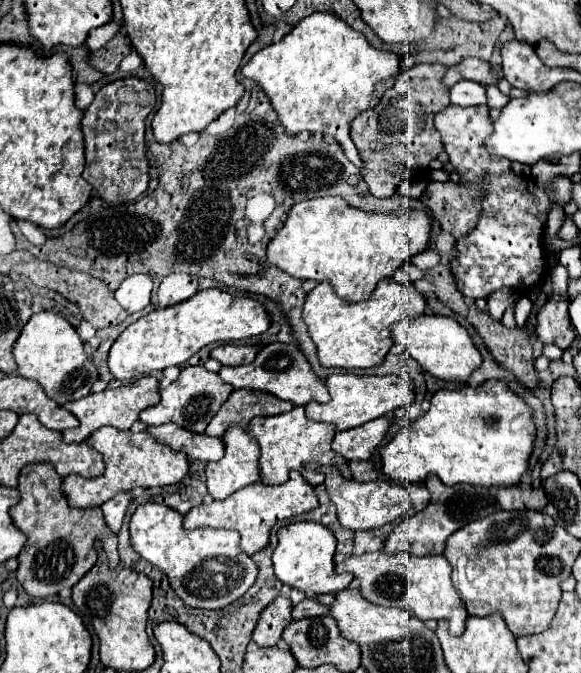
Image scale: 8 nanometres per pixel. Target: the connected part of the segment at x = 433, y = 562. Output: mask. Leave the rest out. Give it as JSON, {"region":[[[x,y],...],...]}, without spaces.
{"region":[[[380,550],[362,556],[348,556],[344,562],[336,564],[336,572],[352,572],[360,580],[362,596],[372,604],[410,608],[420,620],[448,620],[452,636],[464,632],[468,612],[452,586],[452,566],[444,556],[414,556],[410,552],[392,556]]]}

